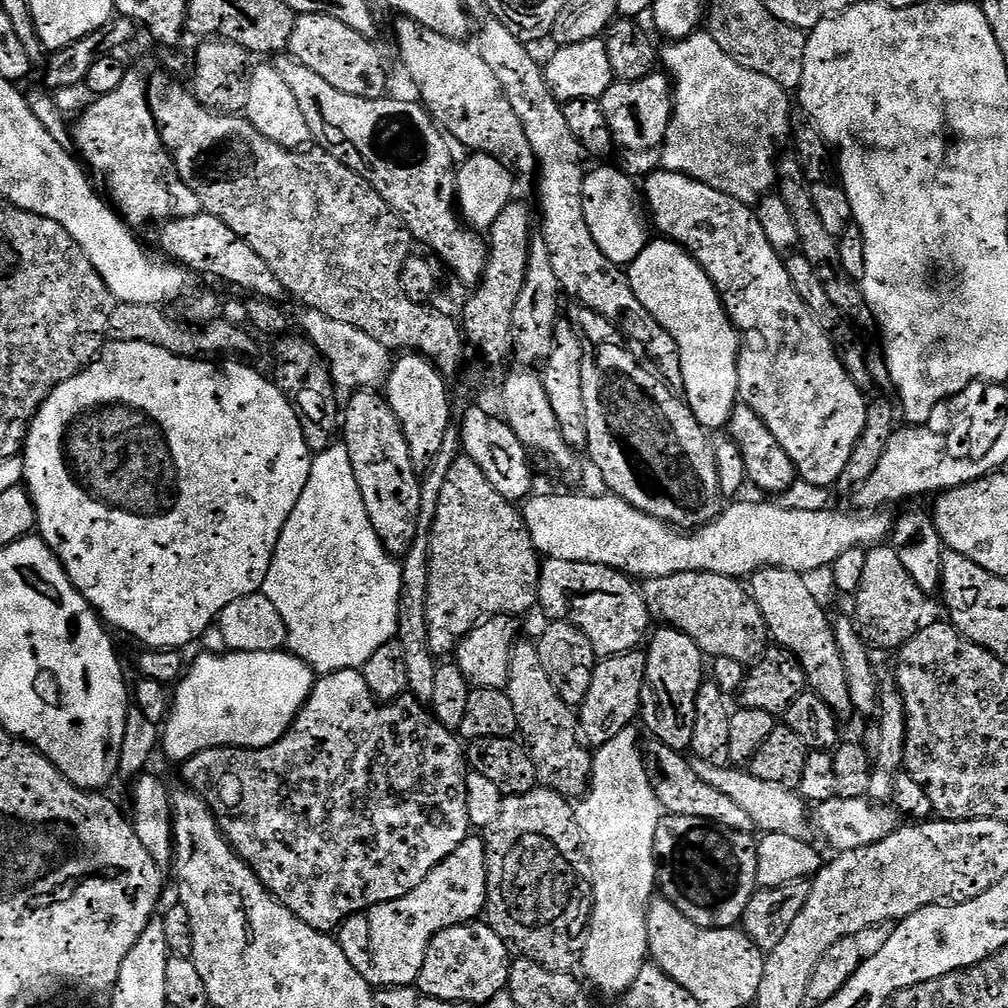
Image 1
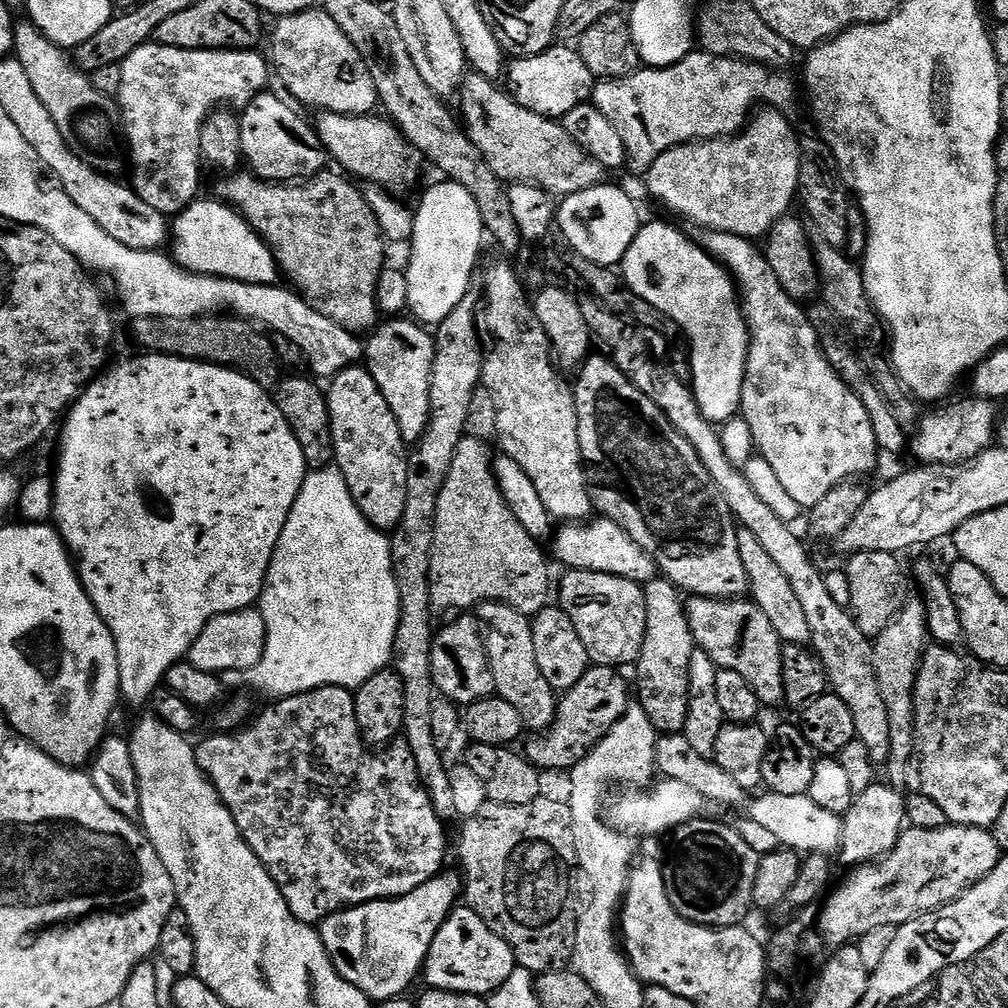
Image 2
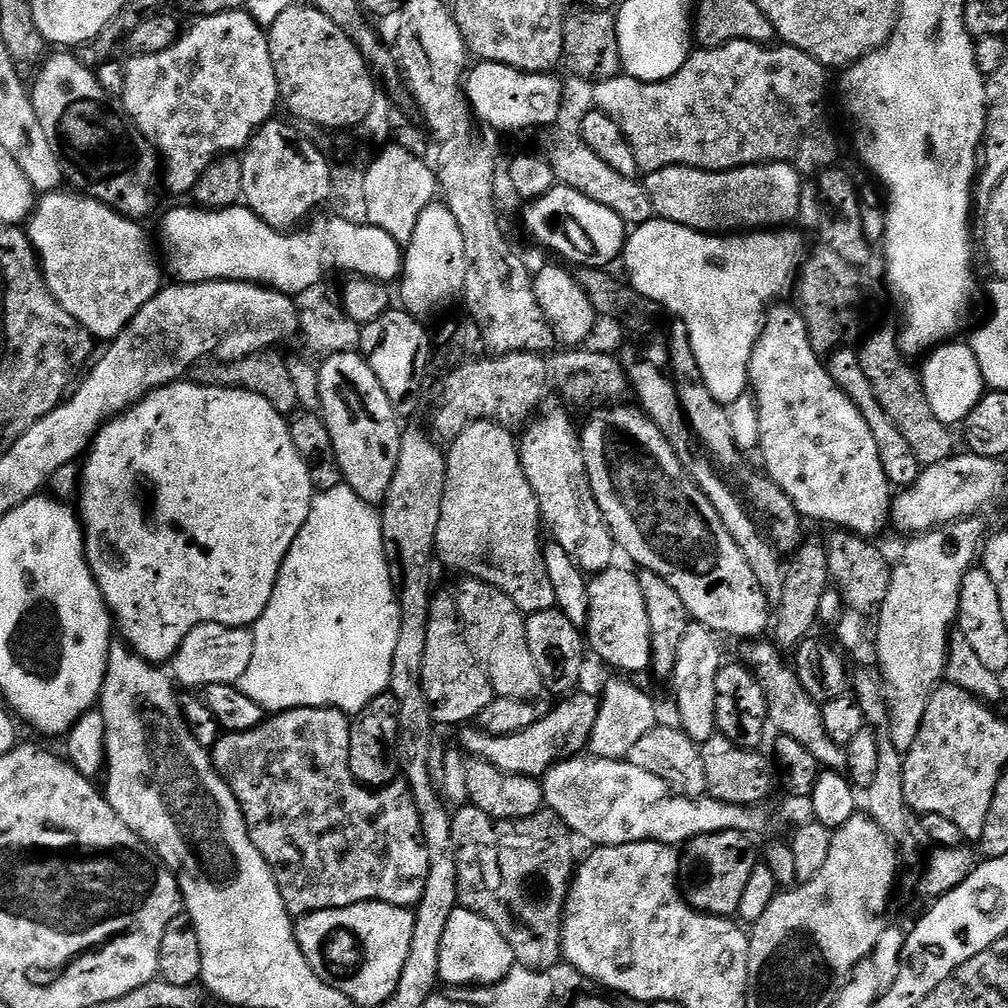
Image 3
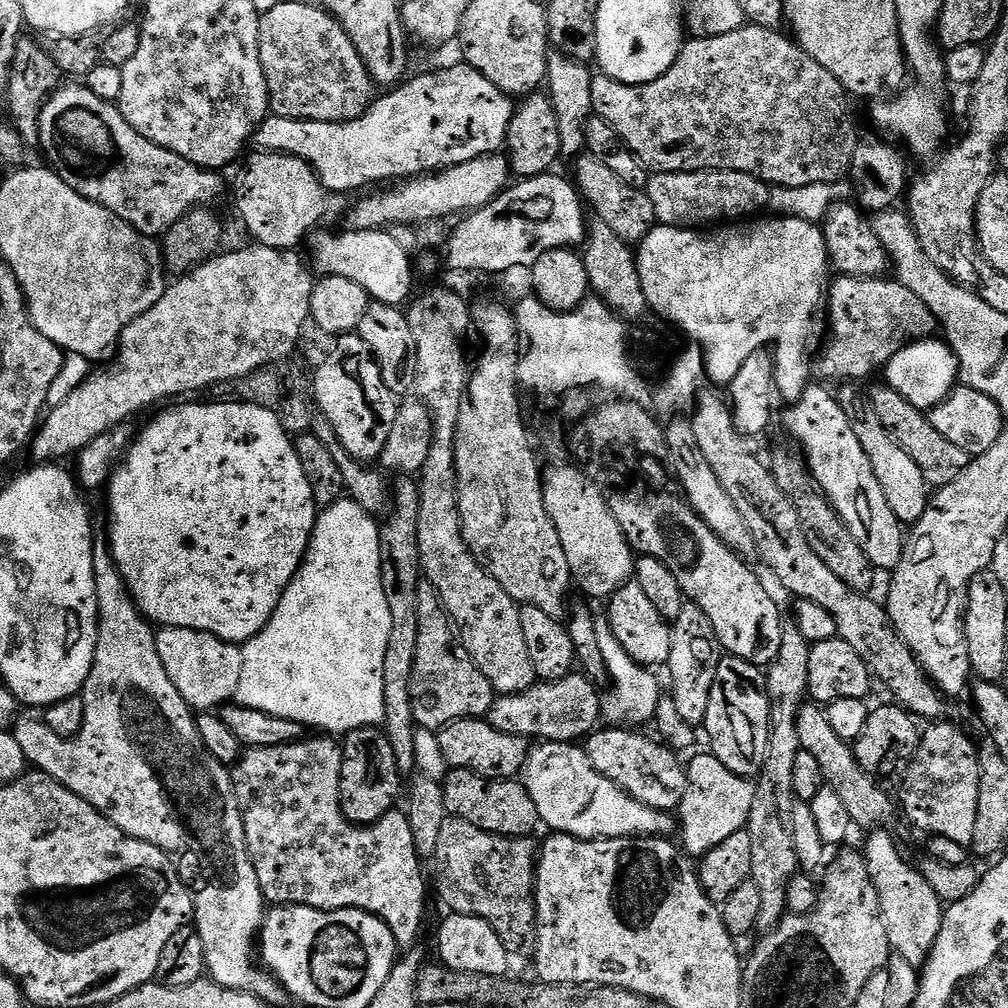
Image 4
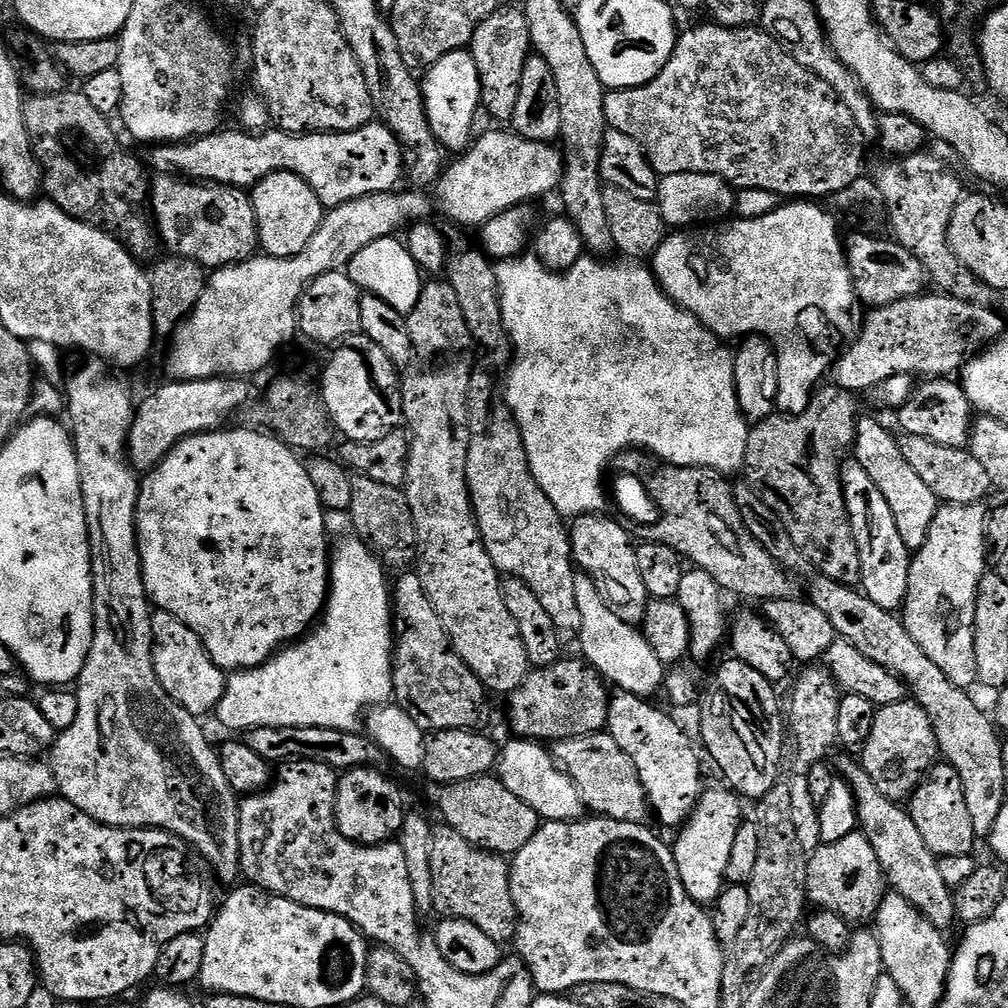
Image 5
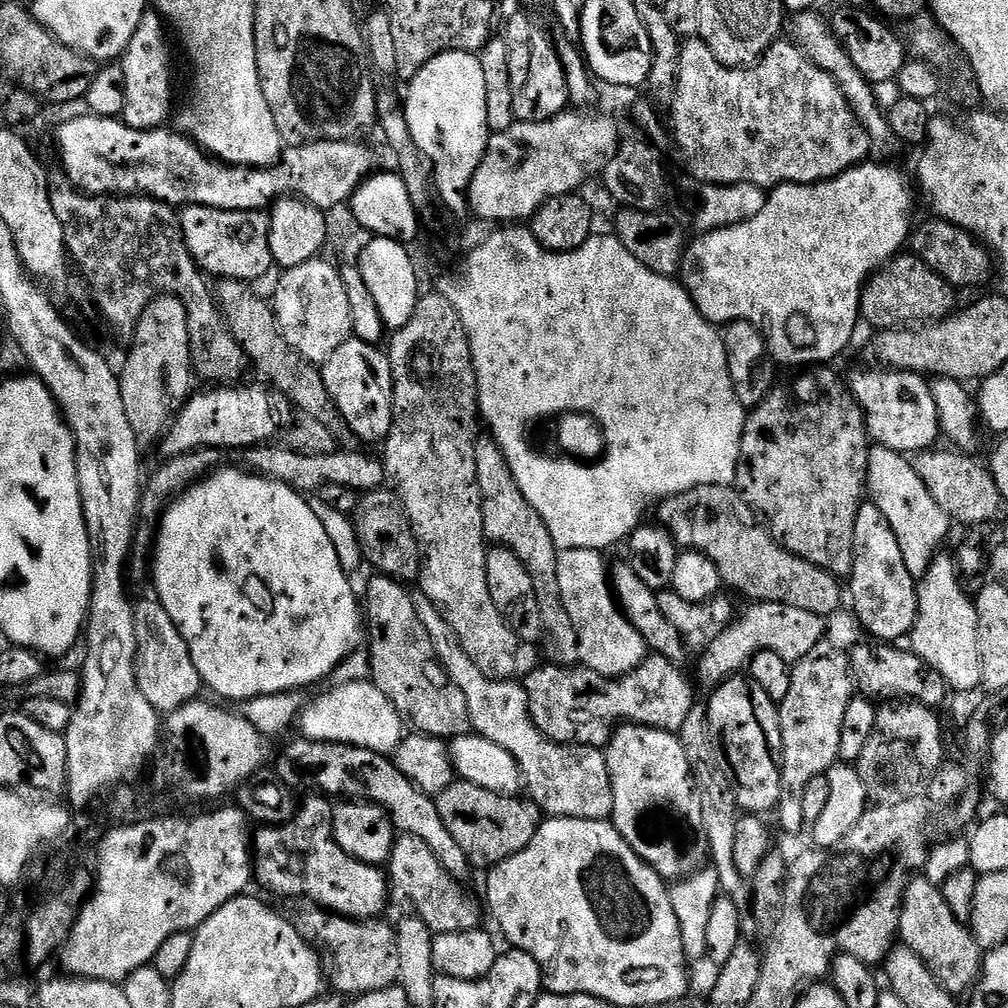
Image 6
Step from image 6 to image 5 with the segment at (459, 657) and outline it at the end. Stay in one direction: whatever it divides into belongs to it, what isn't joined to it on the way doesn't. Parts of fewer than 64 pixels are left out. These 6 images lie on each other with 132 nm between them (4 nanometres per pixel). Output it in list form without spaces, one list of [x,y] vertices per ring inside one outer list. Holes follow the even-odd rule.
[[[607,731],[553,743],[550,751],[560,768],[576,784],[584,804],[591,811],[593,808],[597,817],[638,824],[645,819],[644,815],[649,815],[648,795],[638,778],[634,762]]]

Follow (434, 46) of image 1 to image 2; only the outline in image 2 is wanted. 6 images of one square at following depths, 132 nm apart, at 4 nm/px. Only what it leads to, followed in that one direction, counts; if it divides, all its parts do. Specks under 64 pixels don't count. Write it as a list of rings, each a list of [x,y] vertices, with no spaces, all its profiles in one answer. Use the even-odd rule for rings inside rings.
[[[472,72],[461,85],[460,99],[468,137],[501,181],[538,185],[557,198],[605,181],[606,170],[578,146],[559,121],[525,110],[511,95],[496,87],[493,81]]]

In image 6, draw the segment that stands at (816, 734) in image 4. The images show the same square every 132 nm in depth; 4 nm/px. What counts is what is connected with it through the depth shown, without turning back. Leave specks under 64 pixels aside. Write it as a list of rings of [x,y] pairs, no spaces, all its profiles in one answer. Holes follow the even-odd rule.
[[[917,875],[904,892],[904,905],[900,908],[899,939],[907,948],[914,950],[948,992],[953,996],[963,997],[963,992],[971,993],[977,987],[982,975],[982,949],[972,936],[972,929],[965,921],[954,918],[954,910],[946,906],[946,898],[942,898],[939,884],[931,884],[924,875]]]

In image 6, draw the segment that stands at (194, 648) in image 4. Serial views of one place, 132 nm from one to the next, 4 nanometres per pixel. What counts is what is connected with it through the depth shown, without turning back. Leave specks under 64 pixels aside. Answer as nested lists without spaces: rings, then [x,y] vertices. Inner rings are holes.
[[[155,598],[144,600],[141,604],[135,605],[136,610],[136,681],[138,690],[146,694],[146,702],[154,706],[156,711],[161,714],[167,714],[186,706],[191,700],[197,699],[202,692],[202,681],[194,662],[190,658],[190,650],[187,642],[182,638],[178,626],[166,614],[162,602]]]

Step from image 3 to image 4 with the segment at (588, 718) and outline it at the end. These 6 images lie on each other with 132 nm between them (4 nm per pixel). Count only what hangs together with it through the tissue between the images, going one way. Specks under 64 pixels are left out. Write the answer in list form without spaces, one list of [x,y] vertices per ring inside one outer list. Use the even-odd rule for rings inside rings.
[[[484,718],[450,722],[439,729],[438,737],[444,763],[449,769],[465,768],[491,780],[519,777],[530,751],[529,741],[514,734],[502,734],[502,730],[494,730],[494,726],[490,726]]]

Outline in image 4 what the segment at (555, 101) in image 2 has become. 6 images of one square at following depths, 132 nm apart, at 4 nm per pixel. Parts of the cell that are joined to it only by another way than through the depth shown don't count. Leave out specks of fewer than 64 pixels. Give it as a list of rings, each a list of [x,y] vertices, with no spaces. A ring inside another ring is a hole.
[[[457,62],[453,68],[424,72],[413,80],[405,79],[399,86],[385,92],[388,93],[381,100],[380,97],[373,99],[361,116],[341,124],[295,120],[289,116],[270,114],[254,133],[255,147],[262,152],[285,152],[302,158],[314,169],[329,193],[356,192],[367,184],[380,186],[383,180],[400,182],[405,178],[420,178],[474,158],[499,153],[505,147],[507,131],[516,109],[513,97],[494,86],[486,74],[463,62]]]

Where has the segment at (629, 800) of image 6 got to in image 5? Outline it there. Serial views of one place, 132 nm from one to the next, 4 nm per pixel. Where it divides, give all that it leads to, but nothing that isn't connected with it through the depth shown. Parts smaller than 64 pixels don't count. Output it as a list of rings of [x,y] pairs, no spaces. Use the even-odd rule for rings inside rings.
[[[622,691],[609,699],[606,731],[634,762],[654,816],[656,812],[657,818],[673,830],[683,826],[696,809],[702,791],[700,760],[691,738],[645,697]]]

